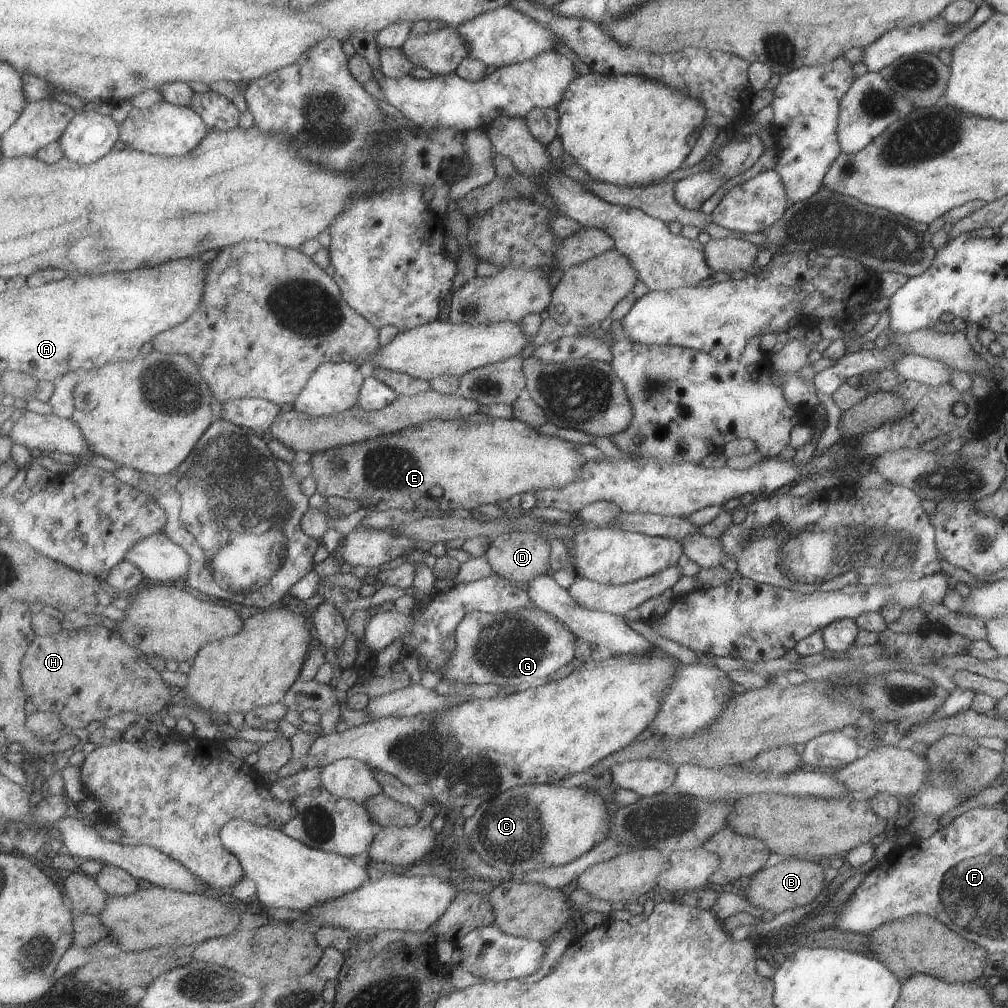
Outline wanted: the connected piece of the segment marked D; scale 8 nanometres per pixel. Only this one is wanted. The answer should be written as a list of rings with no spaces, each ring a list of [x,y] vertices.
[[[510,532],[493,538],[485,555],[495,572],[513,582],[531,582],[537,576],[546,575],[551,568],[550,538],[537,533]]]

